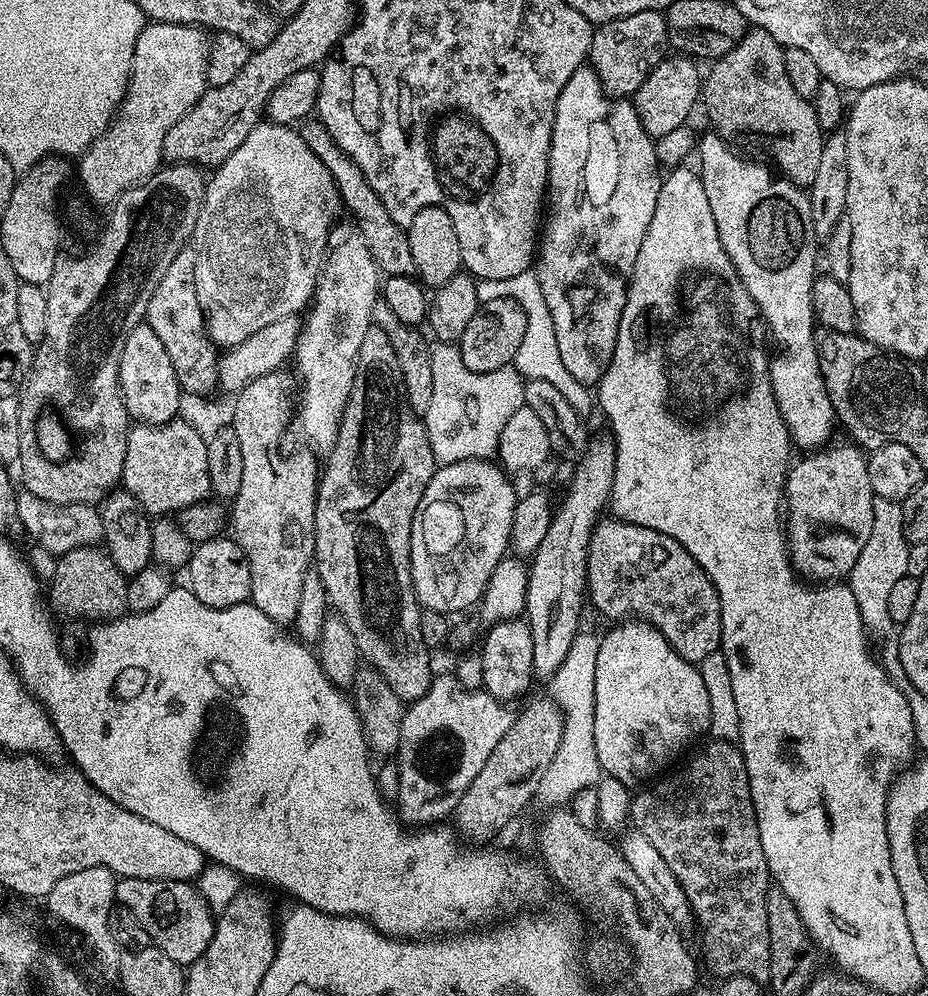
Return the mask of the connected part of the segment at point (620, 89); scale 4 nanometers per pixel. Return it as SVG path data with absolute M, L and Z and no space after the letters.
M642 10L642 14L626 14L626 18L595 25L588 51L590 67L600 76L604 91L609 96L632 98L638 86L646 82L650 70L665 59L669 48L667 15L663 11Z

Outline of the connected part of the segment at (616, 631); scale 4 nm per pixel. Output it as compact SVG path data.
M629 618L609 628L612 629L605 636L599 637L598 658L594 662L594 750L603 775L640 786L659 777L687 744L711 729L710 694L706 694L699 667L678 655L653 624Z

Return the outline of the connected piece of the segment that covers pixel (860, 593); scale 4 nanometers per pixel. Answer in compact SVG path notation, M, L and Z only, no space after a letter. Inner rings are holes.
M890 499L874 500L874 523L873 529L870 530L869 541L862 546L862 551L858 554L858 561L851 568L846 582L854 596L854 600L858 603L859 613L862 614L862 620L867 631L873 636L878 636L882 642L880 644L880 652L878 648L878 659L882 664L887 676L896 676L896 672L906 672L903 669L901 652L900 652L900 633L899 627L890 618L890 612L887 609L887 600L890 598L890 591L898 582L898 579L907 575L906 561L909 557L910 545L905 542L905 534L902 530L902 510L899 501Z

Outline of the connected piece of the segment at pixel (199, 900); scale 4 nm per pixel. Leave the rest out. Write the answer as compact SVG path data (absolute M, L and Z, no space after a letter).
M120 878L116 881L116 904L127 910L150 934L153 944L156 944L174 962L182 966L193 964L210 946L210 938L216 929L213 909L208 907L203 896L191 883L183 880L147 880L146 878Z

